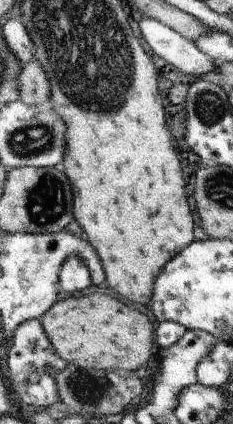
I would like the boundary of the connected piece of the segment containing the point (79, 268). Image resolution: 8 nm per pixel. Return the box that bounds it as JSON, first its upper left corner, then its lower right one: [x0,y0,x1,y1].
[62,252,96,295]

